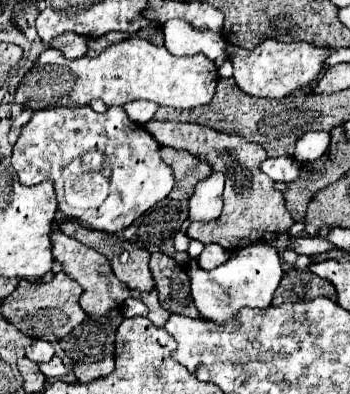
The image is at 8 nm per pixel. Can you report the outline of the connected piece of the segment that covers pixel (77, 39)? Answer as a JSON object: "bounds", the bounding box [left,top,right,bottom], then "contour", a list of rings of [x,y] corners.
{"bounds":[51,33,87,59],"contour":[[[63,33],[51,43],[55,49],[63,51],[67,59],[79,59],[87,55],[87,37],[81,37],[77,33]]]}

